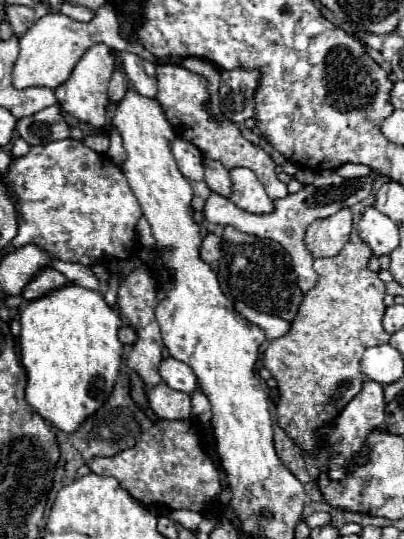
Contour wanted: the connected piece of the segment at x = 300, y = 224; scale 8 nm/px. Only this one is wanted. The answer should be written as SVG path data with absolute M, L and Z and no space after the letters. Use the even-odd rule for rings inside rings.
M323 170L323 172L319 172L315 176L313 184L303 186L297 194L287 194L285 198L275 200L275 210L271 214L261 214L261 216L249 214L249 212L237 208L229 198L223 198L223 196L211 192L209 198L205 200L203 216L211 224L221 224L221 226L231 224L231 226L235 226L241 232L255 234L259 238L269 238L273 242L279 242L287 250L291 260L293 260L293 270L297 272L301 292L309 292L317 284L317 272L313 270L313 256L309 254L309 250L305 248L305 242L303 242L307 226L313 220L317 220L317 218L327 218L327 216L339 212L341 208L347 208L347 206L353 206L357 202L363 202L371 194L371 186L373 186L375 176L377 176L377 172L373 172L369 178L345 180L335 170Z

